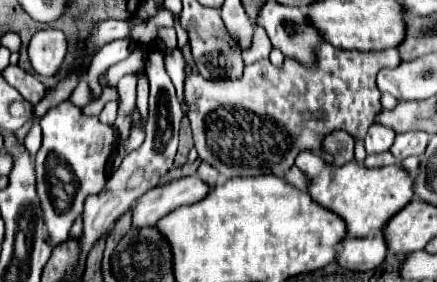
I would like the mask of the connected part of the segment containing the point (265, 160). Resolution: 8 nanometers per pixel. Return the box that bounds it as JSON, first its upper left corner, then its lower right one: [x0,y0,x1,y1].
[185,43,401,177]

